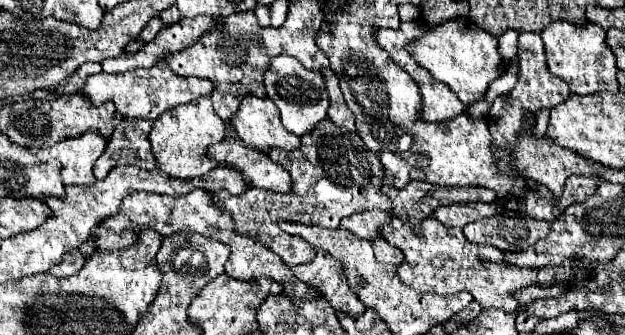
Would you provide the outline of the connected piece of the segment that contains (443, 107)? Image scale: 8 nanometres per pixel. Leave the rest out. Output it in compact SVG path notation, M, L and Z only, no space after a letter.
M404 49L404 53L400 55L392 55L392 61L402 65L402 69L406 69L406 73L410 73L410 77L416 81L416 85L420 87L420 95L422 95L422 121L446 121L452 119L456 115L460 115L466 107L464 103L460 103L460 99L440 81L436 81L424 67L420 67Z

